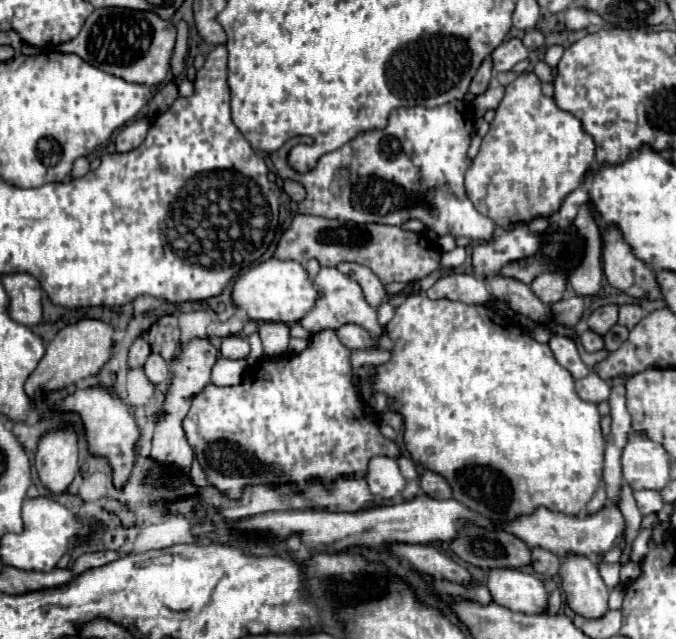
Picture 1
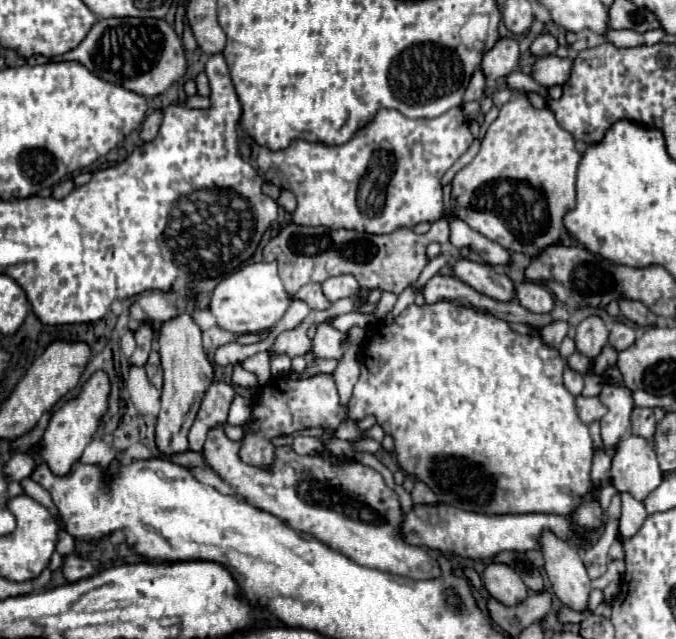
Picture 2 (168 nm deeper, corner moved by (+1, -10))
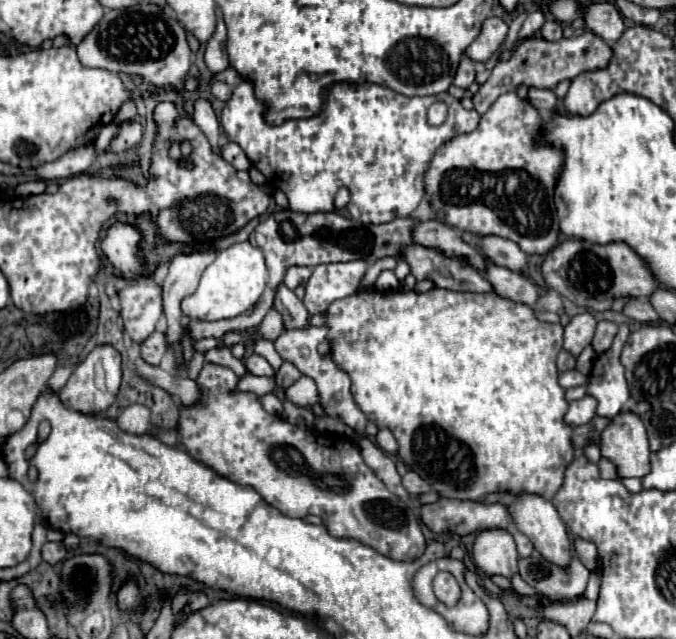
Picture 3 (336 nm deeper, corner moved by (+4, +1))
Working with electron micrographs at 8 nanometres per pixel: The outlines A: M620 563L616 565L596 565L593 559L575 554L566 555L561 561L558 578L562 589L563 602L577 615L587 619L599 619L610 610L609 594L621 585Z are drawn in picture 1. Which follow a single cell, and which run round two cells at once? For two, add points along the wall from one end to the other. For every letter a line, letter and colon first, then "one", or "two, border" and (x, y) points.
A: two, border (597, 565), (603, 583), (610, 590)

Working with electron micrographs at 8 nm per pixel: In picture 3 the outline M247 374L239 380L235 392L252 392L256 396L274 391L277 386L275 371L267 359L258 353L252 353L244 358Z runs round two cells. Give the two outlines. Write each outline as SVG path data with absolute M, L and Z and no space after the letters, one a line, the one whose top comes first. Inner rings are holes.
M256 352L244 358L244 366L250 375L275 376L269 361Z
M247 373L239 380L235 392L252 392L260 396L274 391L276 384L275 376L257 376Z

